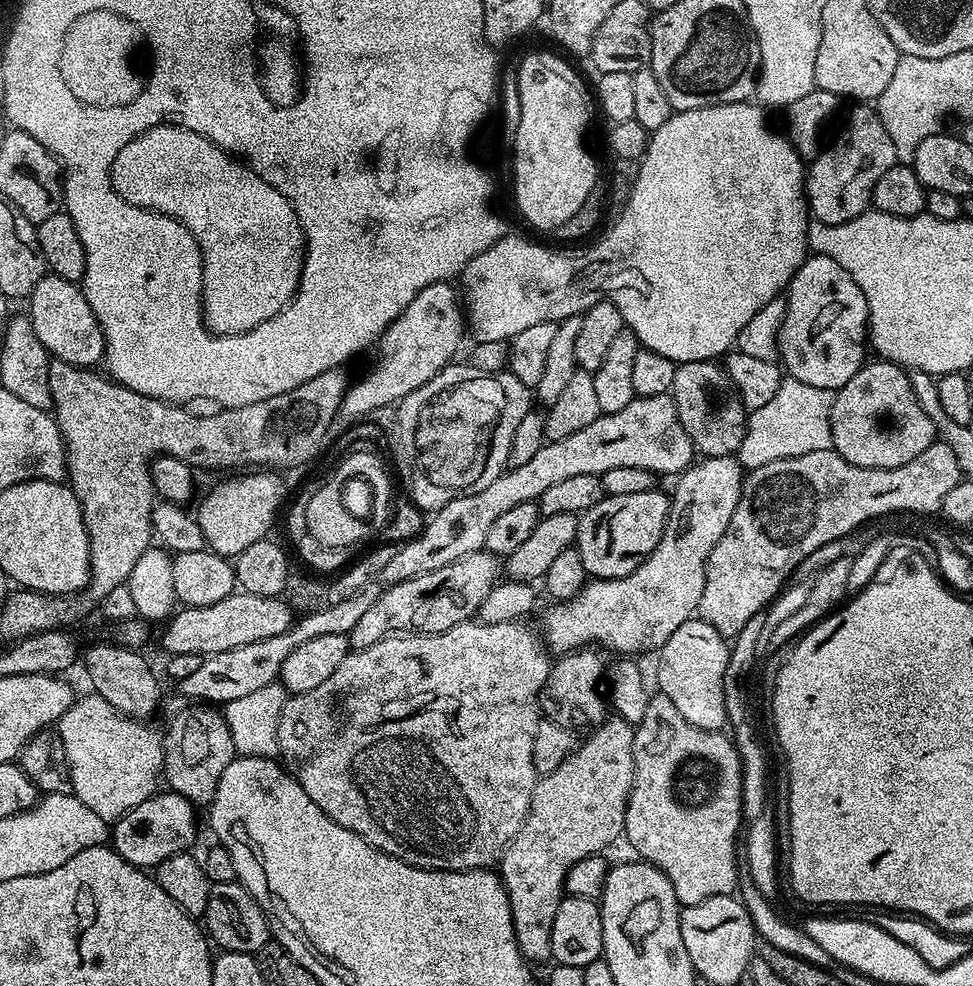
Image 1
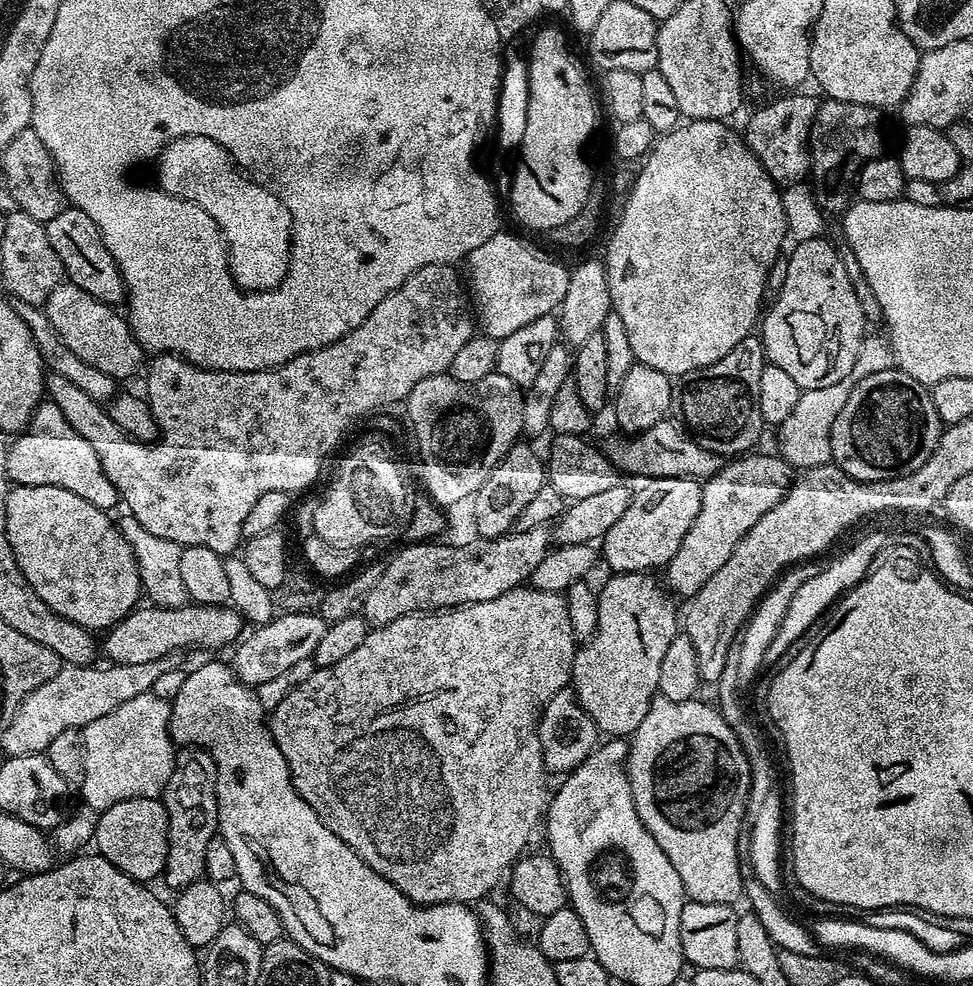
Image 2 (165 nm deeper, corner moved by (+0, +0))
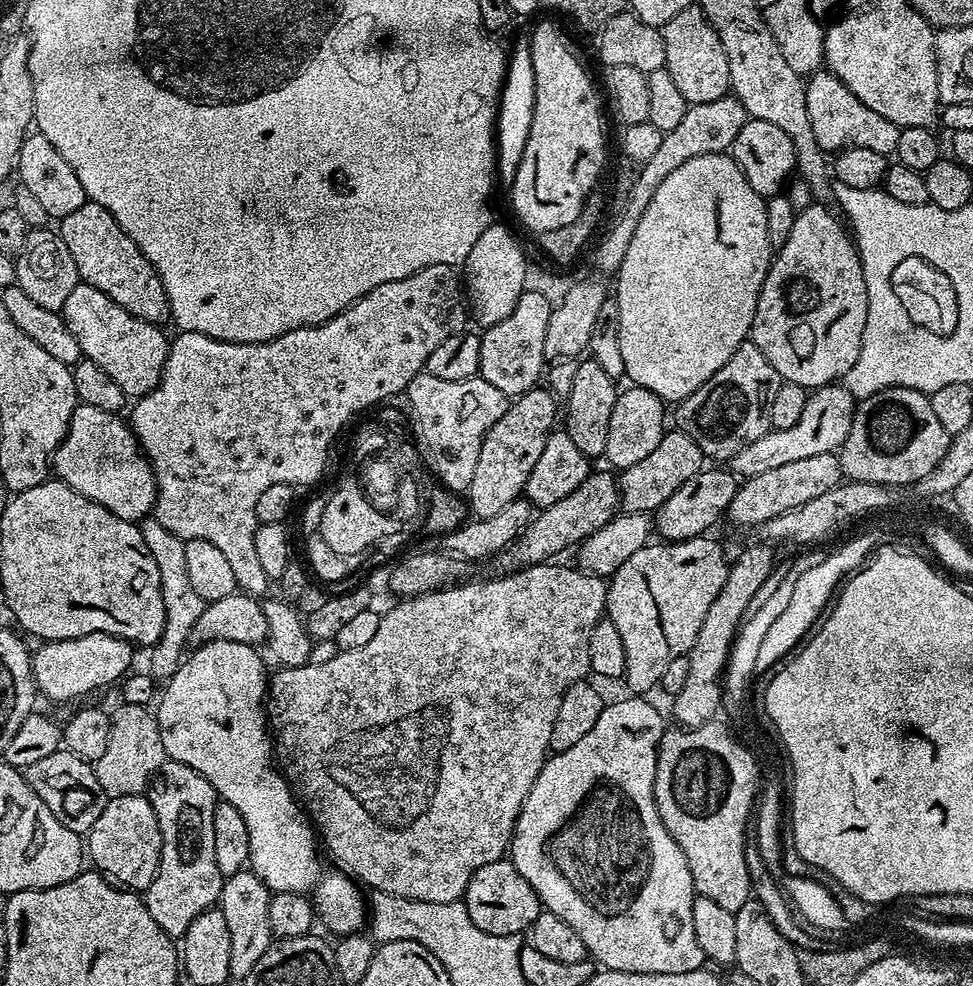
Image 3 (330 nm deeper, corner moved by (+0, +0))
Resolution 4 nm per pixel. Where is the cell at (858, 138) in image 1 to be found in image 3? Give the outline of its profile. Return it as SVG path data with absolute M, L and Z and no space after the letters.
M827 70L813 72L807 77L804 89L806 90L806 114L810 114L810 126L814 126L814 138L818 138L818 146L825 153L835 154L841 148L865 148L866 150L878 150L885 154L895 153L900 137L900 127L882 118L882 114L870 110L862 102L858 102L858 98L850 94L847 86L833 72Z

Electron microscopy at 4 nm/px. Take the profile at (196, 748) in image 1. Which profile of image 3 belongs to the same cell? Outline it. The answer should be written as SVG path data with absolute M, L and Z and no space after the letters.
M165 759L160 771L152 777L146 789L154 806L162 834L162 854L158 874L143 893L142 899L150 910L150 918L162 926L167 936L183 937L190 922L198 918L220 899L226 877L218 870L214 858L214 810L218 797L214 786L198 770L177 760Z

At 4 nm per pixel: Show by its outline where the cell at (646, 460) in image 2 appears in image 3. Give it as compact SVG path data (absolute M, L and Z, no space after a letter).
M843 383L824 384L821 388L811 389L806 407L802 410L798 422L794 426L785 428L772 428L762 438L757 438L750 442L738 454L734 454L730 461L730 471L737 478L747 478L757 476L758 474L767 474L770 470L778 470L778 466L787 466L790 462L799 462L802 458L814 458L814 454L826 454L827 452L839 453L840 447L846 442L850 434L850 422L856 413L857 399L850 394L850 390L844 388Z

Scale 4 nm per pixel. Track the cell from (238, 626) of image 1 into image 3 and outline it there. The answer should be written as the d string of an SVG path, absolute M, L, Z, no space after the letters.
M82 634L82 638L50 640L32 652L32 677L37 693L48 700L76 700L95 688L119 685L132 668L133 645L110 634Z

